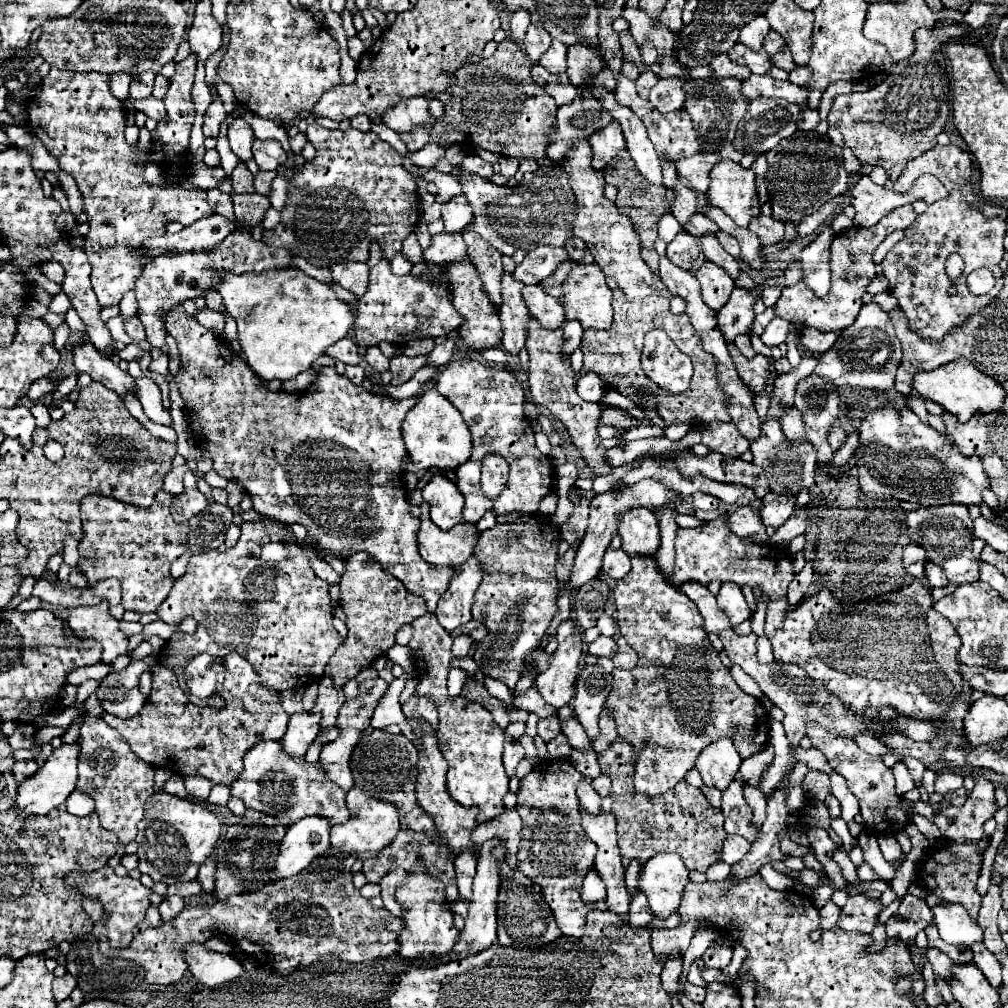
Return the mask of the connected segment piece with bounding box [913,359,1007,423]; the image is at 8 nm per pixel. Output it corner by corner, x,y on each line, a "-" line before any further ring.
955,359
955,361
949,361
941,367
937,367
935,371
917,373
913,389
921,397
939,403
945,411
955,415
961,423
969,421
977,413
999,411
1001,405
1003,405
1003,399
1007,397
1001,383
997,383
995,379
991,379
991,377
983,375
981,371
977,371
977,367
969,359

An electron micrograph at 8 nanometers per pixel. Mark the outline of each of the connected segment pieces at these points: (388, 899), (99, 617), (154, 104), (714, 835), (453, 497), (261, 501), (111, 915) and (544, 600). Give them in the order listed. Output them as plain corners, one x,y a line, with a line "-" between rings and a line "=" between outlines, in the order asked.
395,867
391,869
381,881
379,881
379,887
381,887
381,897
383,897
383,903
385,903
385,909
393,915
401,915
401,905
395,901
395,889
397,889
397,883
401,879
405,879
405,871
401,867
=
99,603
93,607
75,607
69,609
67,617
69,627
79,637
91,637
103,645
103,661
111,663
115,657
127,653
127,637
119,629
119,621
109,615
107,603
=
127,97
127,101
131,103
131,107
135,111
143,111
147,117
153,117
153,119
163,119
165,117
165,107
163,107
163,101
155,99
155,97
147,97
147,99
133,99
133,97
=
617,737
609,749
599,757
601,771
611,775
611,791
613,813
617,817
617,835
621,855
627,859
637,859
639,865
651,859
655,853
679,853
687,865
687,869
695,869
705,873
709,867
719,863
723,841
727,837
723,829
723,813
719,807
713,807
701,789
689,785
687,781
677,783
669,793
647,797
633,787
633,771
635,771
635,749
625,739
=
435,475
423,489
423,499
431,507
431,521
443,529
449,531
457,523
463,523
463,495
461,491
445,477
=
181,305
167,315
165,327
181,351
181,371
175,381
191,417
187,419
189,429
195,435
197,447
211,455
213,469
221,477
241,483
251,495
255,511
261,515
287,525
305,525
319,559
329,553
337,559
347,559
365,549
389,575
399,579
409,593
423,597
427,611
433,613
455,571
451,567
429,565
421,559
415,541
419,519
411,515
407,489
401,481
403,463
407,461
401,421
417,397
395,401
367,393
363,385
357,387
349,383
335,367
323,367
315,393
275,393
261,385
249,365
243,363
229,345
223,345
223,339
199,325
197,319
185,315
=
101,867
93,873
71,873
67,875
67,883
69,887
79,889
85,897
97,897
103,903
107,915
107,937
111,947
115,949
127,947
133,939
133,927
145,919
145,913
149,909
151,889
143,887
139,879
117,877
111,867
=
543,513
523,515
515,523
497,523
493,529
487,529
479,535
473,555
479,559
483,567
483,581
475,593
475,601
471,607
473,619
481,621
487,629
487,635
477,643
475,663
479,669
493,679
503,681
509,689
515,687
519,681
521,667
531,655
531,651
543,639
553,615
557,613
557,577
555,577
555,563
559,559
559,529
551,523
551,517

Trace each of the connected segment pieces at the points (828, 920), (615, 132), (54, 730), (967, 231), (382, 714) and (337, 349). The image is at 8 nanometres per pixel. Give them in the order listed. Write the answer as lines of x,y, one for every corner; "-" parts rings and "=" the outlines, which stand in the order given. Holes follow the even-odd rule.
829,901
821,911
819,911
819,919
821,919
821,927
819,929
815,929
813,933
811,933
811,939
817,939
825,929
833,929
835,925
837,925
837,919
839,919
839,913
841,913
841,909
833,903
833,901
=
611,123
599,131
595,131
595,135
589,137
591,149
593,149
593,167
597,171
601,171
615,155
617,151
625,149
625,139
621,133
619,123
=
45,727
43,731
39,731
39,735
35,735
35,745
43,745
49,743
53,737
63,737
67,733
69,727
=
937,145
919,159
909,161
903,175
893,183
893,189
899,193
909,191
913,181
923,173
935,175
945,185
947,197
935,201
925,213
917,215
911,229
905,229
905,237
887,251
881,265
883,275
889,281
889,291
897,297
899,307
909,319
909,329
925,339
941,341
949,331
965,323
973,311
983,309
1003,287
1003,271
999,269
999,261
1005,253
1003,237
1007,209
987,205
975,197
971,189
971,157
967,151
955,145
-
951,253
961,255
965,261
965,271
957,283
951,283
945,273
945,261
-
979,267
989,269
995,275
997,285
989,295
975,297
969,293
965,277
-
951,287
955,287
955,295
951,295
=
403,675
399,679
393,679
393,683
389,685
389,689
383,695
381,703
377,703
377,707
375,707
375,713
373,713
373,719
371,719
371,727
373,729
383,729
383,727
395,723
417,745
417,749
421,749
421,745
417,743
411,727
403,719
403,711
401,711
401,703
399,703
399,695
401,695
401,689
405,687
405,681
407,681
407,675
=
343,337
339,343
331,345
325,355
343,361
345,365
357,365
359,363
359,353
357,353
357,345
353,343
351,337

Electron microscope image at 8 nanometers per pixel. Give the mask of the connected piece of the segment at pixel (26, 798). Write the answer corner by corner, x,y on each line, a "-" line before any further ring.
61,745
53,751
53,755
45,761
45,765
31,777
27,777
17,787
17,797
13,803
13,809
19,817
29,819
35,815
47,815
51,809
65,803
65,799
71,795
77,783
77,757
79,757
79,745

